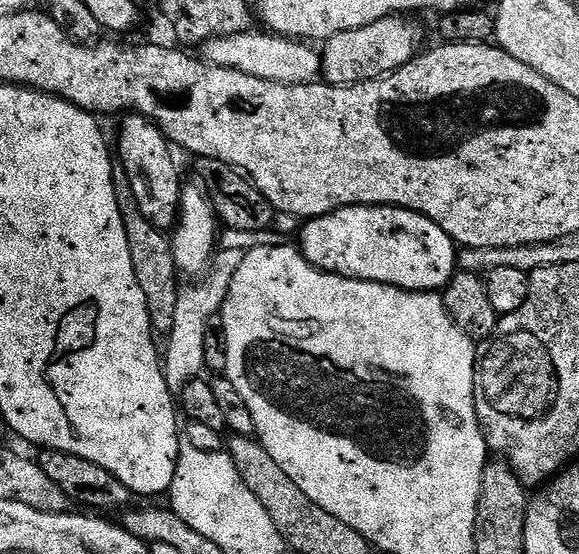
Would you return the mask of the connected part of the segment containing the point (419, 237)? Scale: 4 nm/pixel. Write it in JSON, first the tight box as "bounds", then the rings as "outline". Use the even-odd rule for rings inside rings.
{"bounds":[298,205,458,293],"outline":[[[351,205],[321,217],[305,220],[303,225],[304,230],[300,233],[298,248],[313,267],[321,269],[324,273],[336,273],[339,277],[349,277],[355,281],[373,281],[383,285],[393,285],[399,289],[406,289],[414,293],[431,293],[443,290],[448,282],[452,280],[453,275],[458,272],[458,246],[455,241],[450,239],[450,235],[446,235],[446,231],[442,231],[442,227],[438,227],[438,223],[426,219],[420,213],[415,213],[409,209],[400,209],[397,205]]]}

